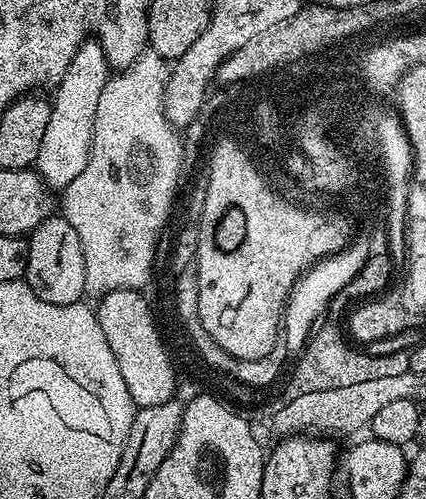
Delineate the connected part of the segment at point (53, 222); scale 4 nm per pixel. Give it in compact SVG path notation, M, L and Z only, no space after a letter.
M49 216L26 238L28 259L23 281L46 304L74 304L86 294L86 260L82 256L82 244L78 232L70 228L63 216Z

